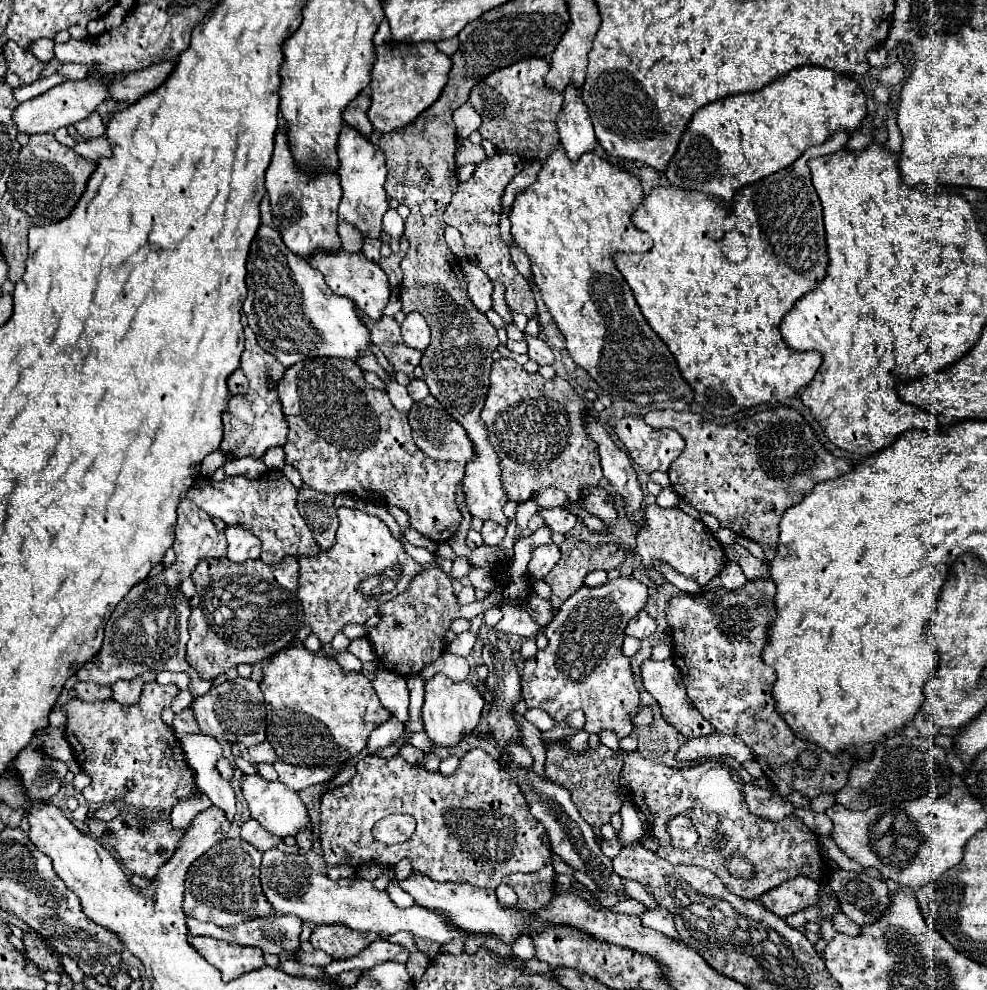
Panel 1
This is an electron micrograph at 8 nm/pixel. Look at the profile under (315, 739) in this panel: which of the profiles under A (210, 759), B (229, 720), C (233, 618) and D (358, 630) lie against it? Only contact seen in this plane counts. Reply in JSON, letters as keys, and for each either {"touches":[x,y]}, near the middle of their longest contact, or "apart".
{"A":"apart","B":{"touches":[264,708]},"C":{"touches":[278,651]},"D":"apart"}

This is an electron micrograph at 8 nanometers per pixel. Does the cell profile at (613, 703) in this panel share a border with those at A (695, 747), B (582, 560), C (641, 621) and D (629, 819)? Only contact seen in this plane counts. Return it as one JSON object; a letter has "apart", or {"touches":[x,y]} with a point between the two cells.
{"A":"apart","B":{"touches":[568,597]},"C":{"touches":[630,620]},"D":"apart"}

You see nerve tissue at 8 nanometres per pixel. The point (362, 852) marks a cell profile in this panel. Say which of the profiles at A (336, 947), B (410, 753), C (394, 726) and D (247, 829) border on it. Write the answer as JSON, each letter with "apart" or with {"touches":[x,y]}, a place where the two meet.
{"A":"apart","B":{"touches":[407,761]},"C":{"touches":[370,756]},"D":"apart"}

